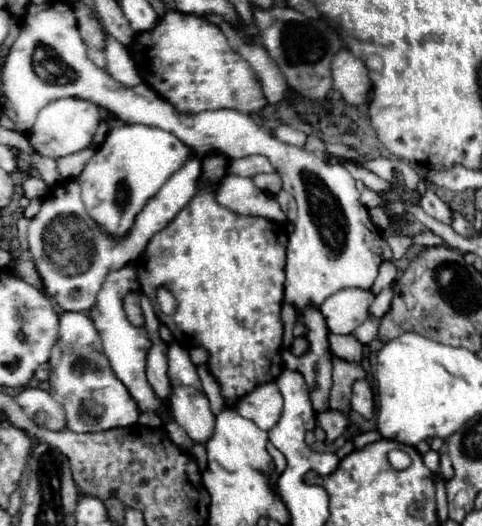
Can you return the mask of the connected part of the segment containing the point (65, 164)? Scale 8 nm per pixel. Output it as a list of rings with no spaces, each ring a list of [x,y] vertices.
[[[84,148],[84,150],[80,150],[78,154],[70,154],[70,156],[60,158],[60,160],[58,160],[58,172],[60,172],[60,176],[62,176],[64,180],[74,180],[74,178],[82,172],[84,164],[86,164],[92,156],[94,156],[94,150],[92,150],[92,148]]]

